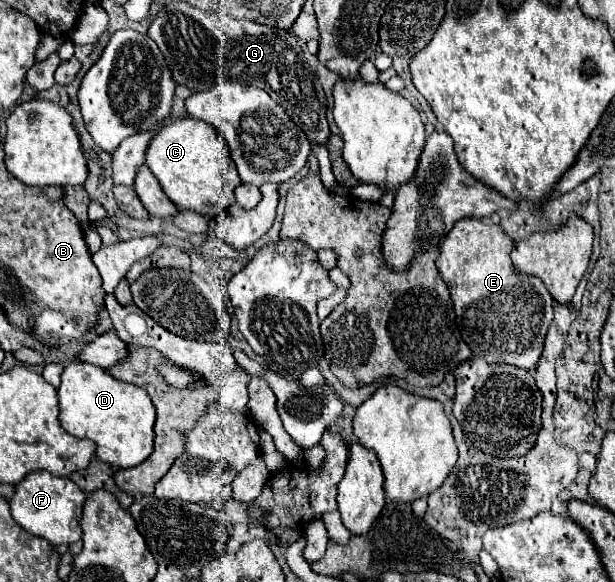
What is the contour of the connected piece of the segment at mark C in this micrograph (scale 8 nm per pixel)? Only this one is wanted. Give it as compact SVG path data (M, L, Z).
M193 117L175 119L161 127L147 149L147 167L161 183L165 195L181 211L197 211L209 219L221 215L235 203L233 189L241 183L223 135L211 125Z

